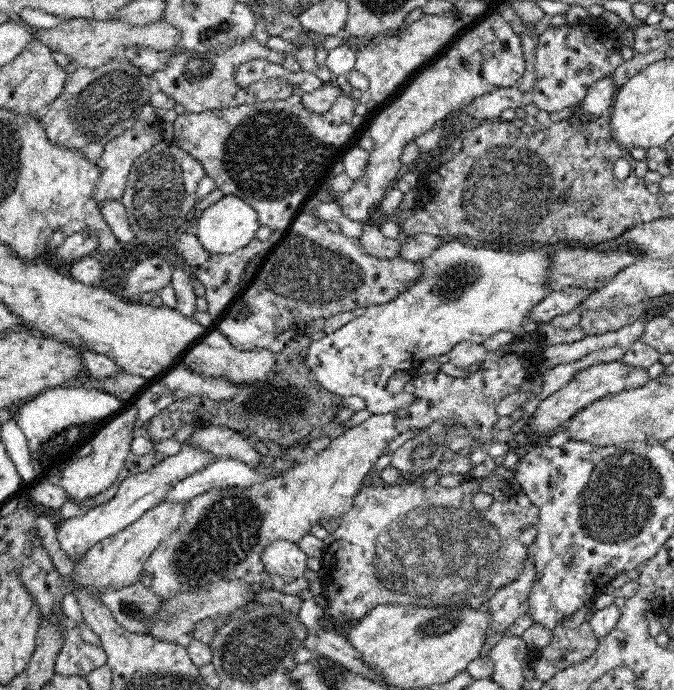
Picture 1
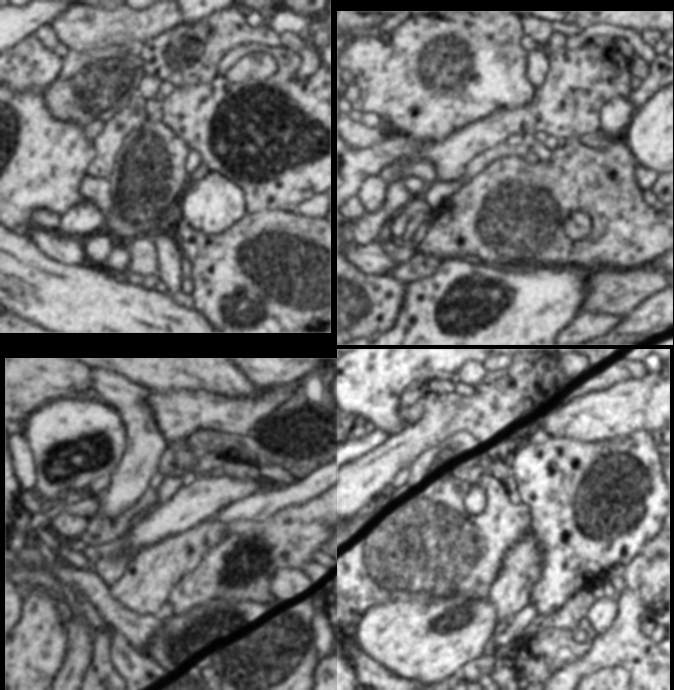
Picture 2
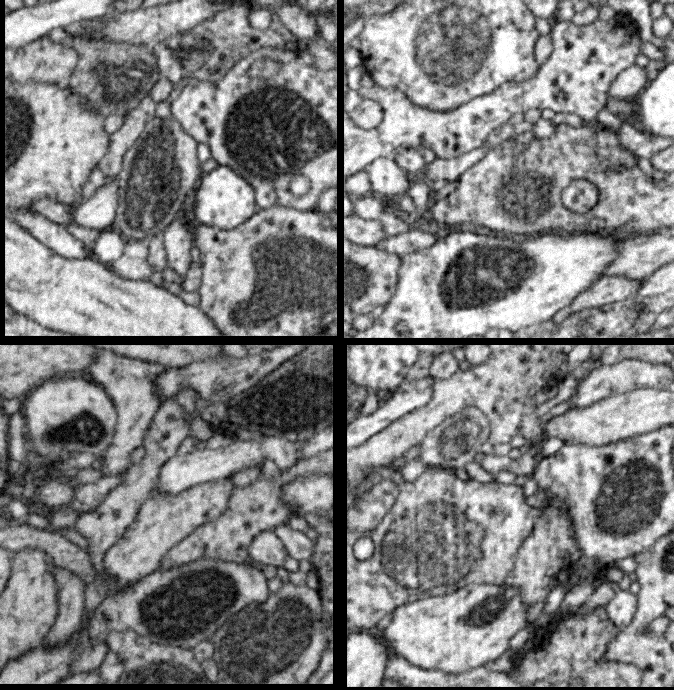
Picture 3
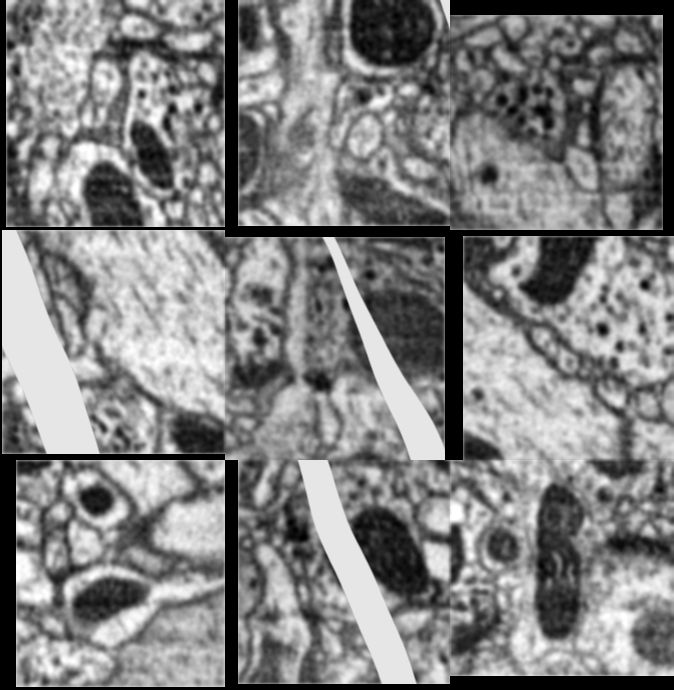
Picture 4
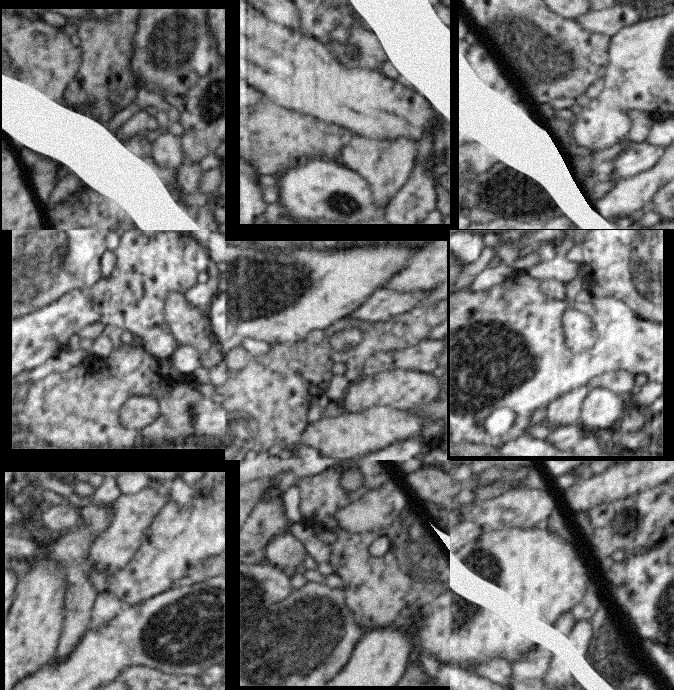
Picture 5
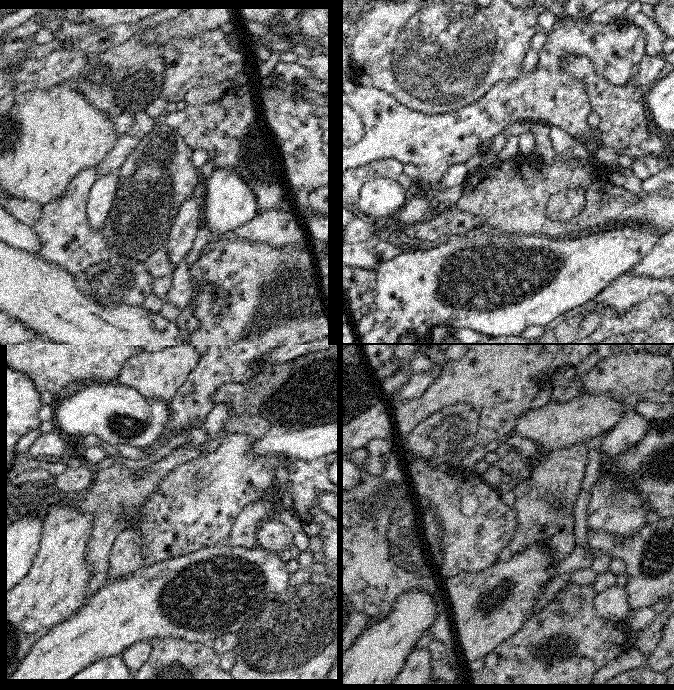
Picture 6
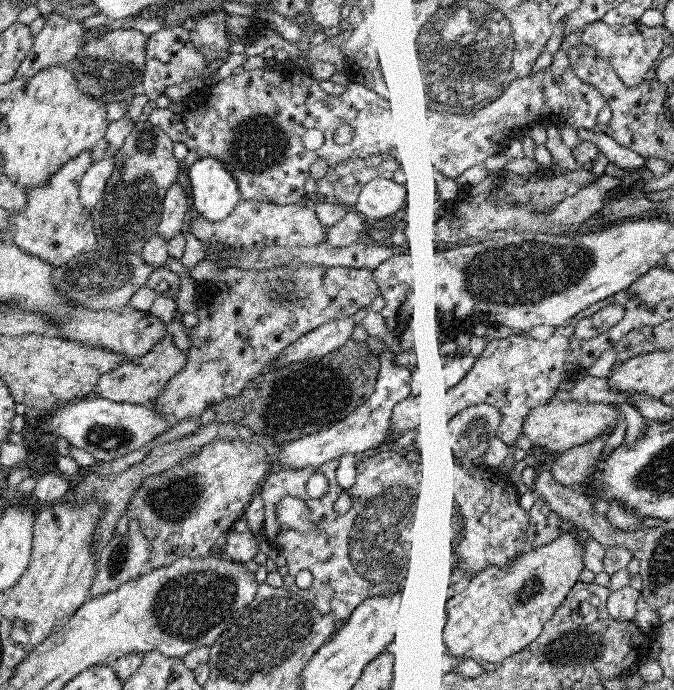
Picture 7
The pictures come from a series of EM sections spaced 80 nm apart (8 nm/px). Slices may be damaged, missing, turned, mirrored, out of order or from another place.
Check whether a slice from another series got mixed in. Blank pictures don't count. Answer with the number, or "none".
4

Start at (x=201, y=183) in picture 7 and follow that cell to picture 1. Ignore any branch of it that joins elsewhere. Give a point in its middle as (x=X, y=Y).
(x=231, y=225)

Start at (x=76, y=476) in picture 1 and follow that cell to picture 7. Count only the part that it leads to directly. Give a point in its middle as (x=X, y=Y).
(x=138, y=381)

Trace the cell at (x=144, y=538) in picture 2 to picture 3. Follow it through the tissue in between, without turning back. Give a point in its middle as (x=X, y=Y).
(x=184, y=471)

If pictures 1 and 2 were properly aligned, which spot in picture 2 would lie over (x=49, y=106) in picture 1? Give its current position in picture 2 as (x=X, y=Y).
(x=40, y=93)

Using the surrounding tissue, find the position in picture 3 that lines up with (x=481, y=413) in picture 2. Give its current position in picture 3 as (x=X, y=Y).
(x=487, y=393)

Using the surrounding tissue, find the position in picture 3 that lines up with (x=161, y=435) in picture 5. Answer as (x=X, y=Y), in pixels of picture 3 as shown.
(x=600, y=219)

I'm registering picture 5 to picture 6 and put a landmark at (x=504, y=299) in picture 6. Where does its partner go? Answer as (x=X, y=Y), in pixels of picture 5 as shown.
(x=278, y=307)

